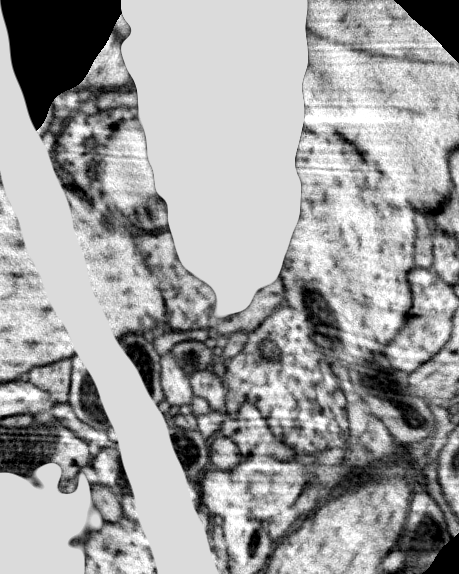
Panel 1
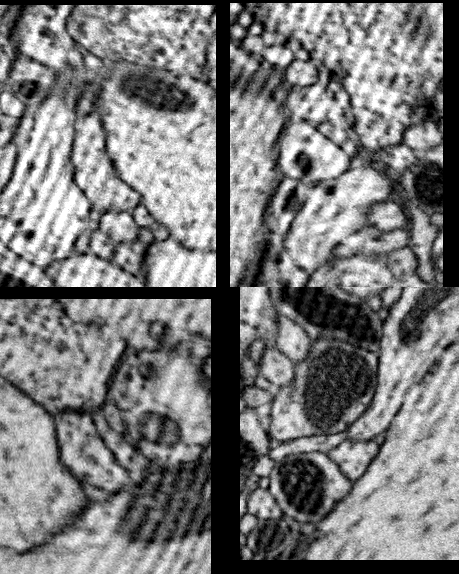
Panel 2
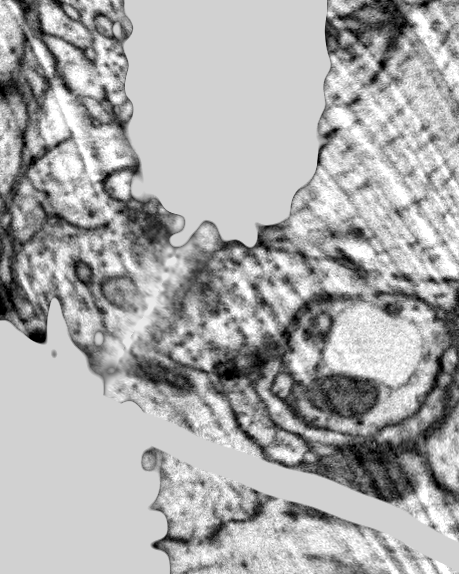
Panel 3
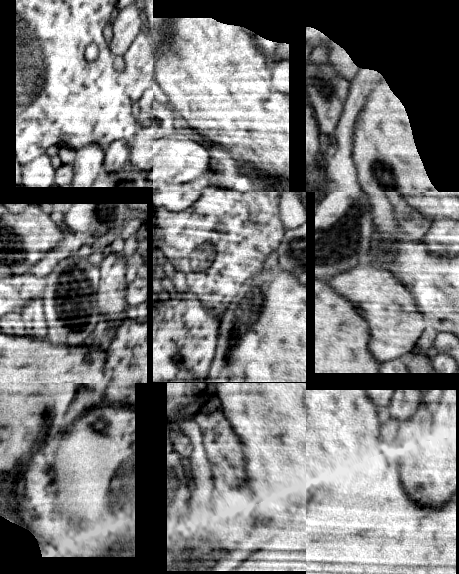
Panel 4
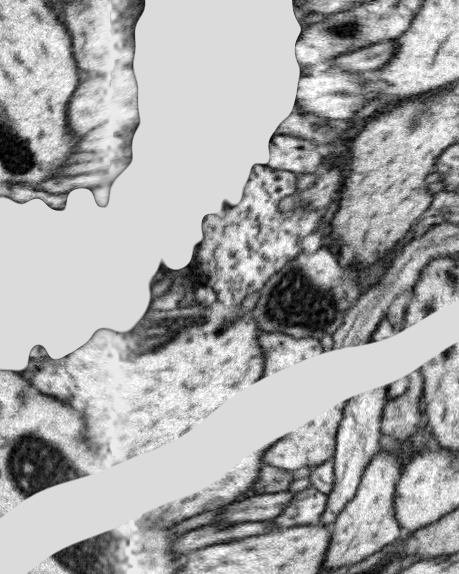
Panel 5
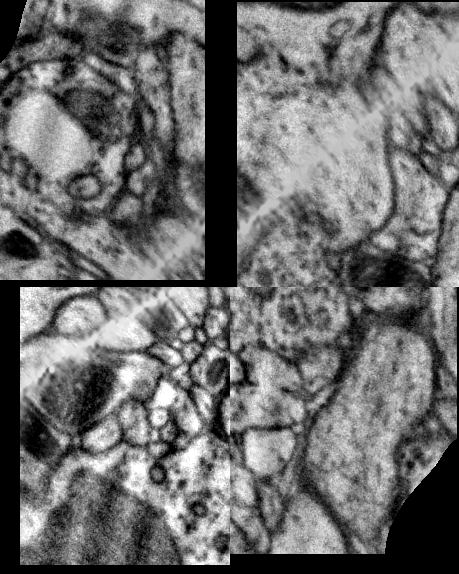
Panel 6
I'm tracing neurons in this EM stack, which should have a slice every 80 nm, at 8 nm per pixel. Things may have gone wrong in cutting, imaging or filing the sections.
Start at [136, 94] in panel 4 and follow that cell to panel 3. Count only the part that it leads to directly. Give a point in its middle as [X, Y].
[81, 74]

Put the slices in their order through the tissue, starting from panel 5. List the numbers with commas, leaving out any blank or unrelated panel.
5, 6, 3, 4, 1, 2

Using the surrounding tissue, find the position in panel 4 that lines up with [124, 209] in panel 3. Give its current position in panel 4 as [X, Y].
[158, 206]

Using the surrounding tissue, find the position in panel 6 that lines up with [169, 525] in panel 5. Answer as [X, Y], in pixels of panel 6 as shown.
[341, 65]

